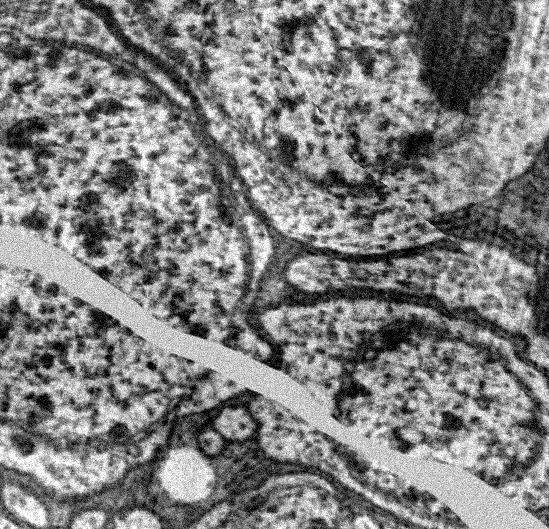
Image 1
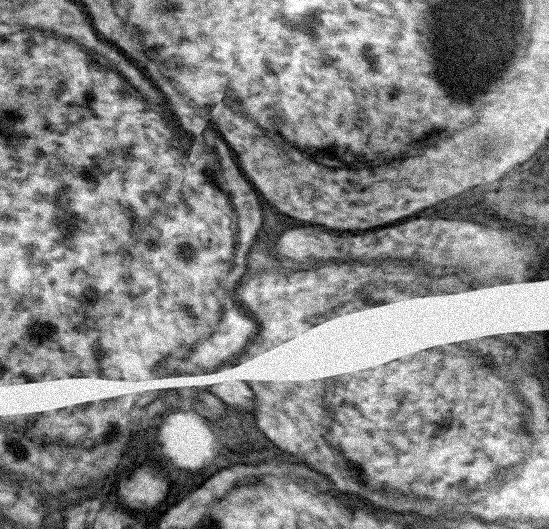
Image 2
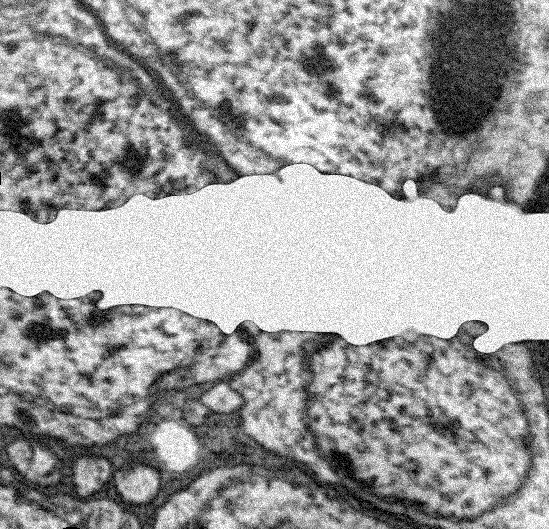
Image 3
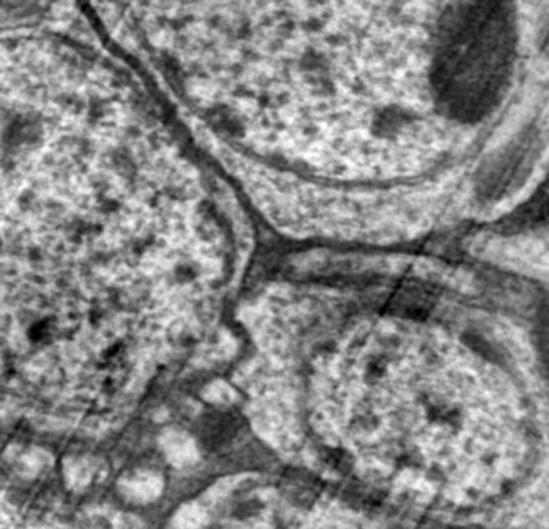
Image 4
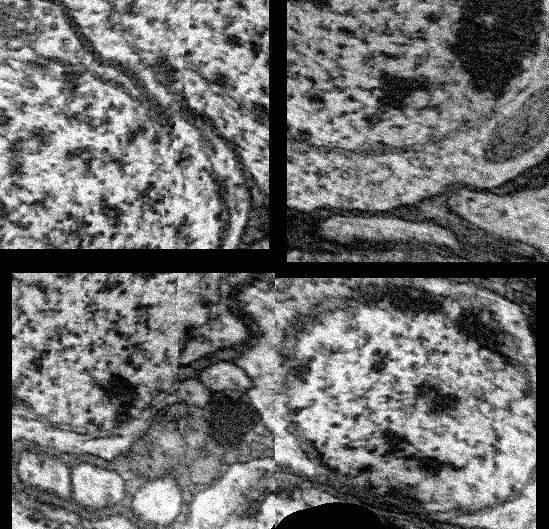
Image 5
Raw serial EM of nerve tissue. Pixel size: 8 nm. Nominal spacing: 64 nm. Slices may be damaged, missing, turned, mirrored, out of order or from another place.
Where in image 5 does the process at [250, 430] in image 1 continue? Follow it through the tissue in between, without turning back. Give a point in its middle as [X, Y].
[225, 376]

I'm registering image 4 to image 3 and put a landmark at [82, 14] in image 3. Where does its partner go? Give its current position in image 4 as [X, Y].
[79, 14]

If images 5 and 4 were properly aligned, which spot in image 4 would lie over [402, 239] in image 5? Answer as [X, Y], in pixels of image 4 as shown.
[395, 269]

